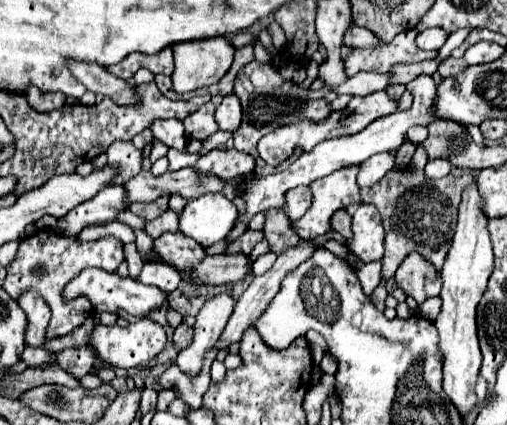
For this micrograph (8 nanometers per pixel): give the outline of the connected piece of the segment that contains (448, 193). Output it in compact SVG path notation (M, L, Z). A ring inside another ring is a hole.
M404 167L404 169L392 169L372 187L360 189L362 203L376 205L382 217L382 225L386 229L384 257L382 257L384 281L388 281L396 273L398 263L402 263L402 259L412 249L424 255L438 271L442 269L458 219L458 203L462 197L462 187L472 181L474 181L472 175L454 175L454 173L448 173L442 179L428 179L424 171Z

